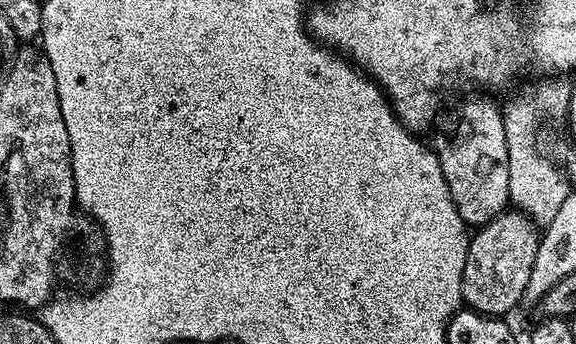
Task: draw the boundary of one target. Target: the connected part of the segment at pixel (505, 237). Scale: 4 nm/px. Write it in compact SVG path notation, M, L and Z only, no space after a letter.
M507 209L480 226L470 236L465 257L462 302L470 310L492 317L506 316L506 311L524 302L540 236L531 220L515 209Z

